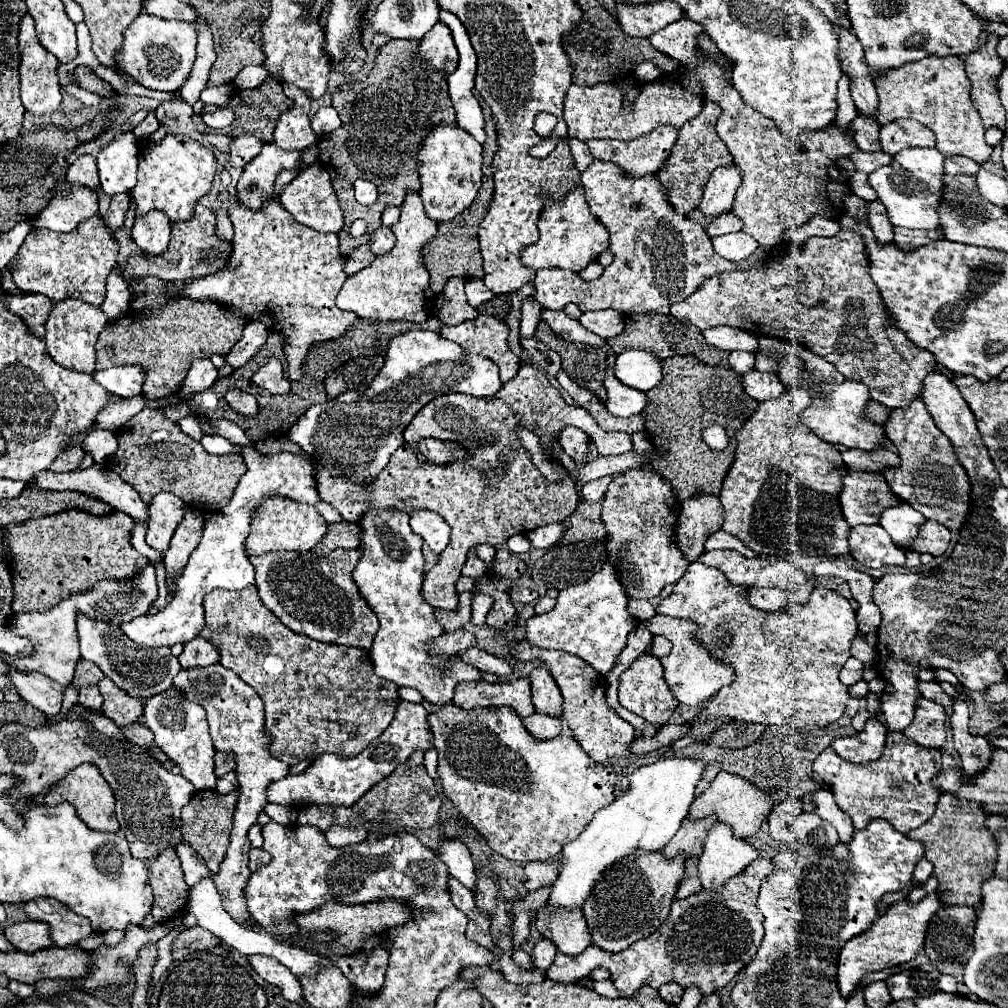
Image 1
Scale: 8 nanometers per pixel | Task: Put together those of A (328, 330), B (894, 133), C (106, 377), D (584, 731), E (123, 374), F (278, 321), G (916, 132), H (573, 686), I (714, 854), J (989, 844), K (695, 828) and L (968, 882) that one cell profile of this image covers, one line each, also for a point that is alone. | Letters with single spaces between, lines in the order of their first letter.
A F
B G
C E
D H
I
J L
K

